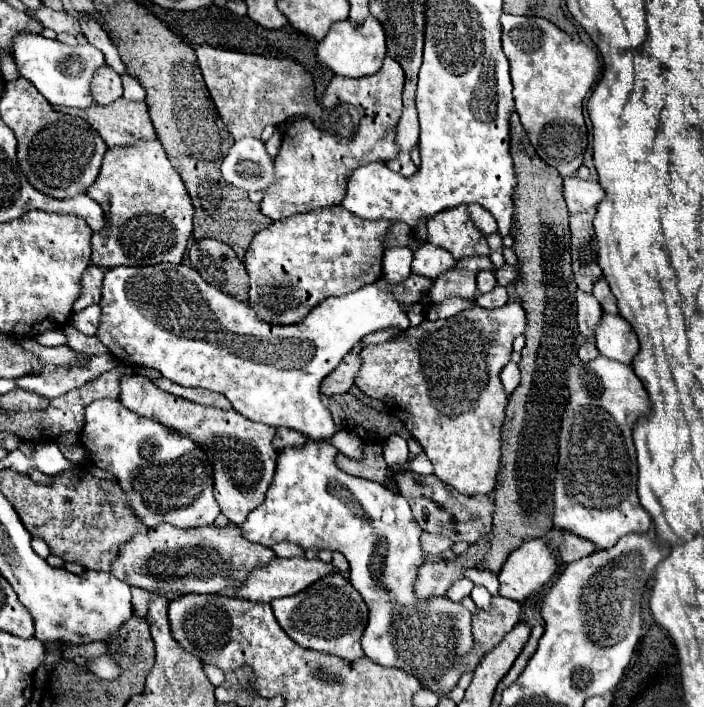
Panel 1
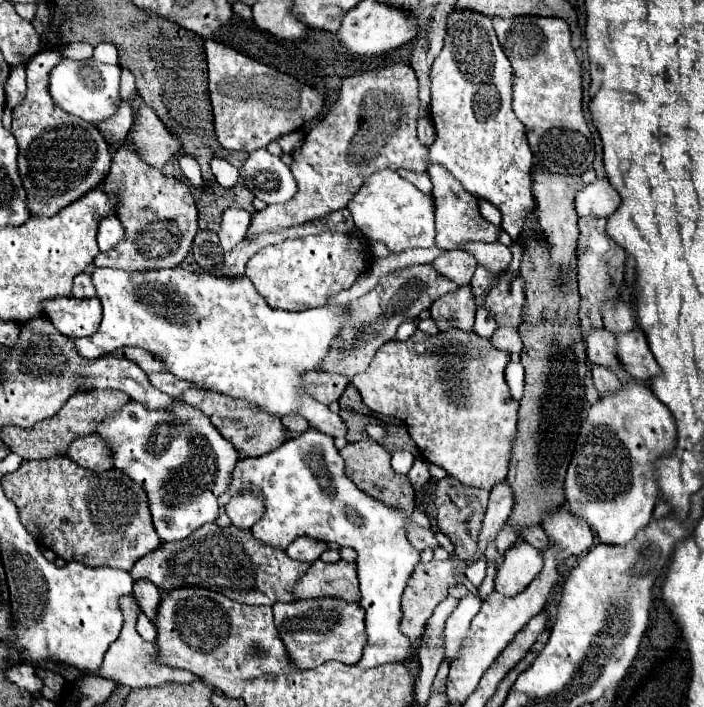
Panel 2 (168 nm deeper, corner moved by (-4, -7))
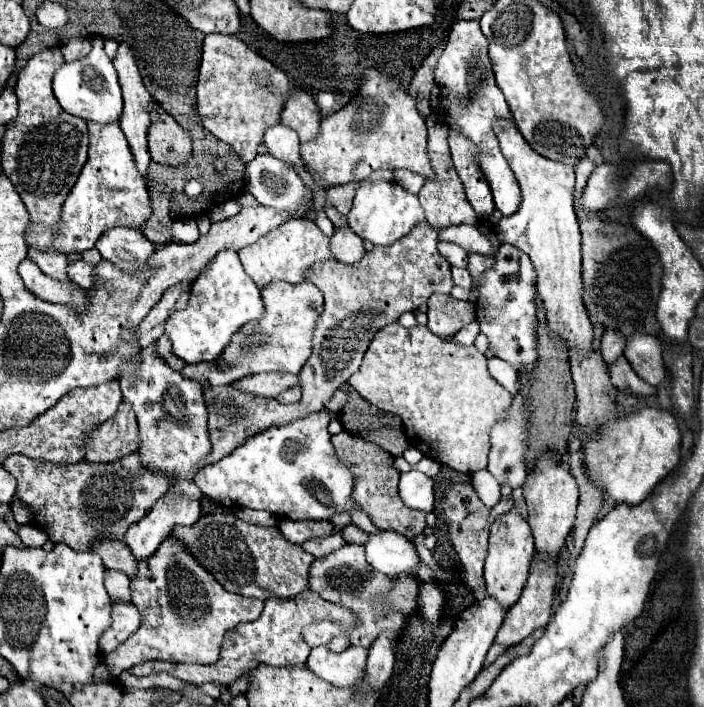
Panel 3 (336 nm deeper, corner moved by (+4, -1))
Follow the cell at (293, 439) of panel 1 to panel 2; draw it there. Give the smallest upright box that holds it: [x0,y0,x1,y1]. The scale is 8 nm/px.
[282,419,308,439]

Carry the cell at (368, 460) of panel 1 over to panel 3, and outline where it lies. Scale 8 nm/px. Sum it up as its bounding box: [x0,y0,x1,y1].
[332,431,426,537]

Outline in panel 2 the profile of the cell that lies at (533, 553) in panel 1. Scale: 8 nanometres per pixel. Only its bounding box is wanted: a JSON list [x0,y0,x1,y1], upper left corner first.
[496,541,544,597]

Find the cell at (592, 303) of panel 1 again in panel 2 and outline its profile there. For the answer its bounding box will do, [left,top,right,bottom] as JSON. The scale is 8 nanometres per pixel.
[586,329,620,371]

